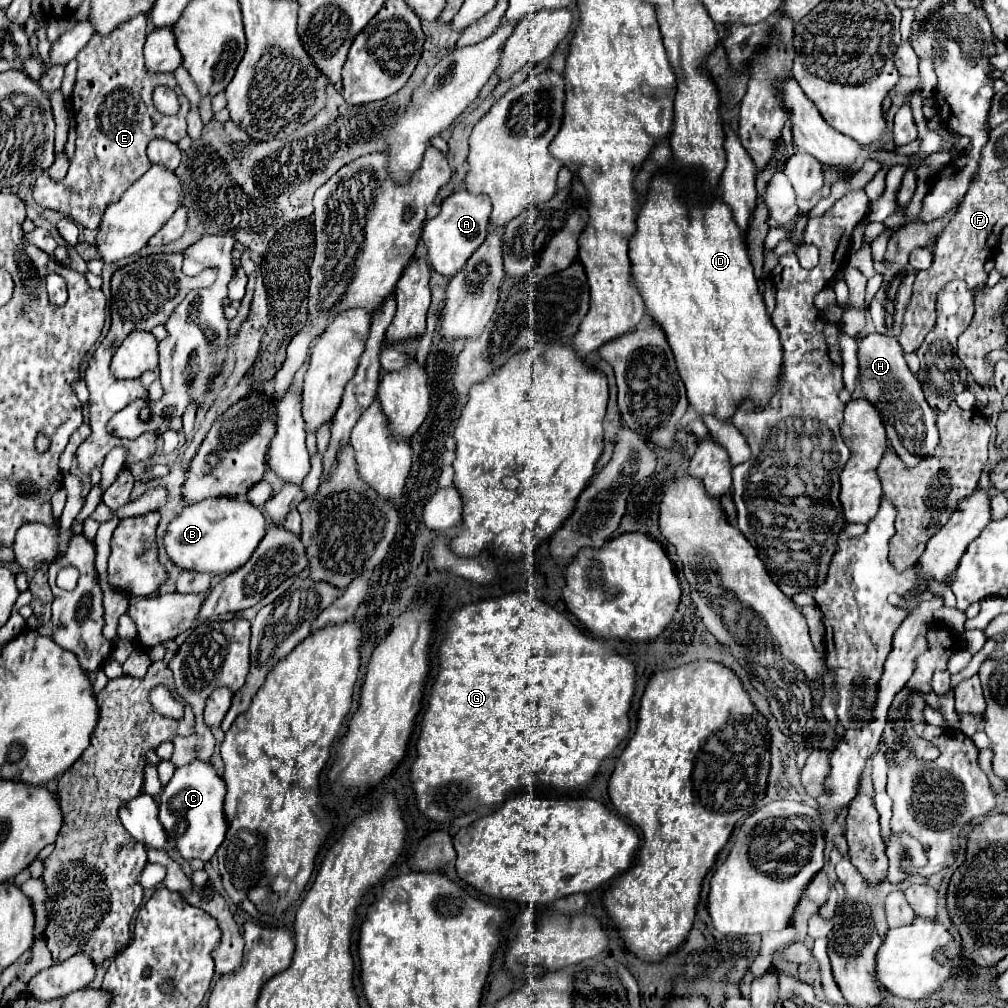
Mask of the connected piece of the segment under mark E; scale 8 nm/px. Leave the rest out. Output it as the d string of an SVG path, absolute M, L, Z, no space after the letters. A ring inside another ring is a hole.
M139 15L139 17L133 17L131 21L125 21L123 25L119 25L119 29L115 29L107 37L93 35L91 41L87 43L87 47L77 55L79 67L77 67L77 83L73 89L73 115L75 115L75 123L77 123L75 157L73 157L71 167L63 181L53 181L47 171L41 171L35 181L35 187L33 187L33 199L43 209L57 211L57 213L73 219L75 223L81 223L87 229L97 229L101 225L105 207L109 203L113 203L115 199L119 201L123 191L129 185L133 185L151 167L149 157L145 153L147 151L145 147L149 145L149 141L153 141L155 137L163 137L167 141L177 143L181 137L187 135L185 115L189 111L189 101L181 93L181 89L175 81L175 75L147 73L145 63L143 63L145 35L147 35L147 15ZM157 85L165 85L175 91L175 95L179 99L177 115L163 115L161 111L157 111L157 107L153 105L153 89Z

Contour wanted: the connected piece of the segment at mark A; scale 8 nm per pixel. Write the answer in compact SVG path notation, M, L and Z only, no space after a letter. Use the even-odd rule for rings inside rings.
M457 191L449 195L441 203L441 211L437 217L429 219L423 227L423 243L427 247L427 261L429 265L445 275L445 277L455 277L463 265L469 261L469 257L475 253L475 249L481 247L489 233L489 213L491 213L491 201L483 195L473 195L463 191Z

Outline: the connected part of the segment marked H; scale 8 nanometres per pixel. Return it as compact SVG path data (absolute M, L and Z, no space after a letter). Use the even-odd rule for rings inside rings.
M871 331L859 339L859 387L863 391L863 397L879 411L887 441L907 465L919 463L923 455L919 449L935 449L935 445L939 445L935 411L925 401L921 383L909 371L903 349L895 337Z

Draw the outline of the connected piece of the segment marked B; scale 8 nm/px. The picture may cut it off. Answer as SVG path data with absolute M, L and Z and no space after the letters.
M219 497L185 507L181 515L177 515L167 525L163 545L169 559L179 569L211 575L229 575L249 561L255 547L263 539L265 529L265 515L249 501L241 501L235 497Z

